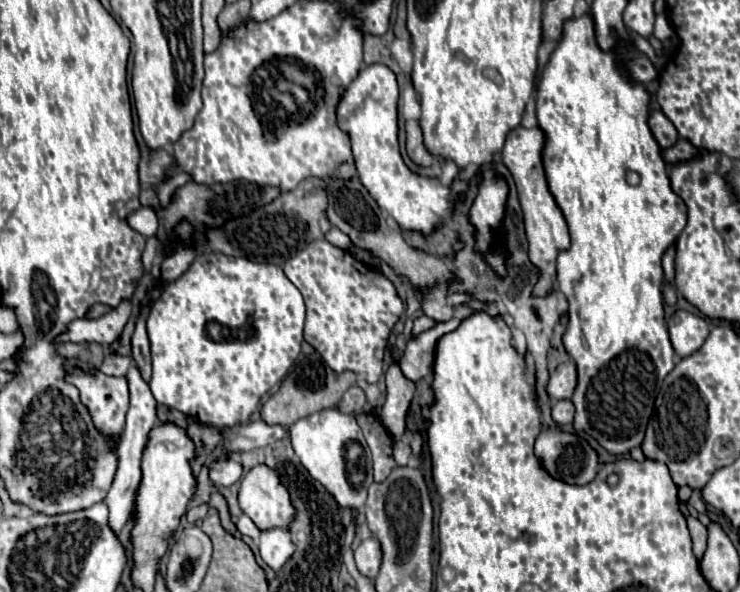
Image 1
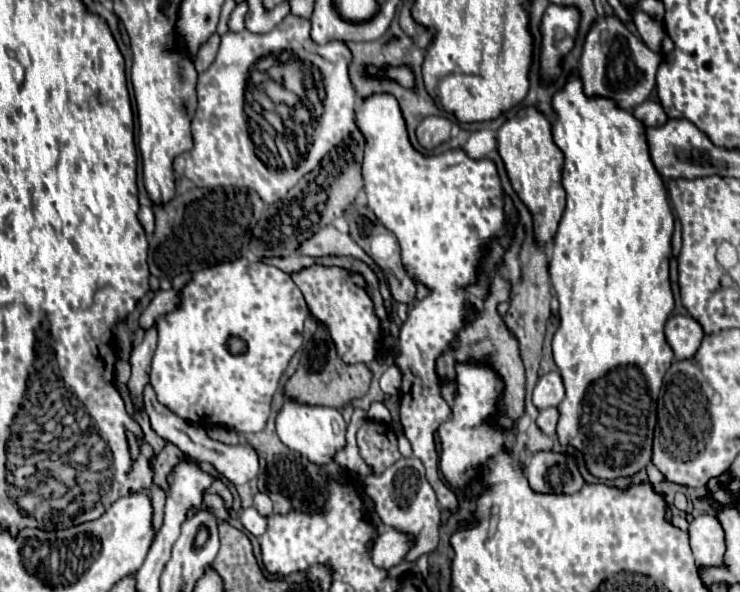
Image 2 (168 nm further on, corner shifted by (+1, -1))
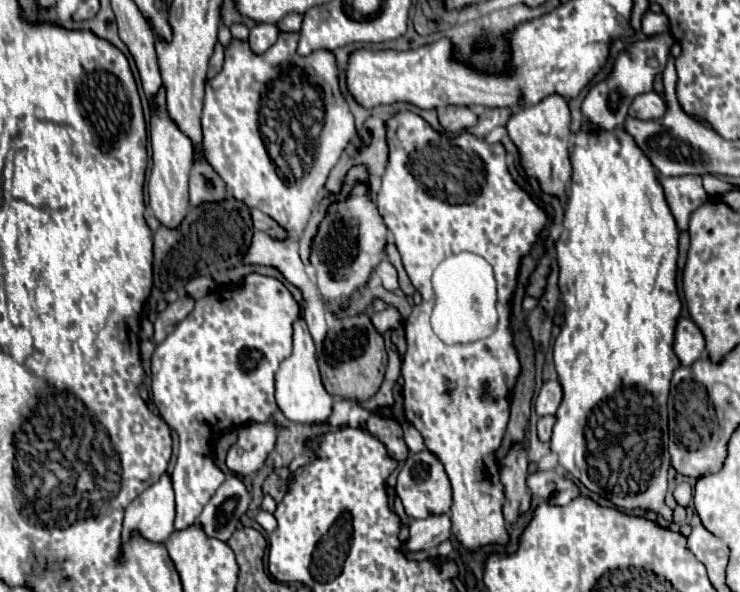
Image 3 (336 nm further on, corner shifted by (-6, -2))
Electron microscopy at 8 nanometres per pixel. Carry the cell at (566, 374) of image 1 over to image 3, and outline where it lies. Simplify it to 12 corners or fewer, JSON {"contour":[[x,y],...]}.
{"contour":[[547,381],[535,401],[539,417],[555,415],[563,399],[559,381]]}

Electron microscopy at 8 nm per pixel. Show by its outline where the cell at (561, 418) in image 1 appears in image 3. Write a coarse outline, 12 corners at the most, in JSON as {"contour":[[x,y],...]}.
{"contour":[[545,415],[537,421],[539,441],[549,443],[555,417]]}

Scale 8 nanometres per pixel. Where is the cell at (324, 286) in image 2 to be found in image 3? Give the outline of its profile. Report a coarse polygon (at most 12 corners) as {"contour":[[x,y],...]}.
{"contour":[[393,305],[371,317],[379,333],[403,325],[403,317]]}

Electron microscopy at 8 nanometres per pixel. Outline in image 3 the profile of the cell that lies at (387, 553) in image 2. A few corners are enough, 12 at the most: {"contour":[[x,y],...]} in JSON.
{"contour":[[451,515],[413,519],[401,549],[429,551],[451,537]]}

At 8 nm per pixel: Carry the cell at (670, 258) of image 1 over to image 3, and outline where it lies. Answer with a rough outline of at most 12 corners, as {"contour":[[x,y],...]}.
{"contour":[[659,175],[681,231],[707,203],[701,175]]}

